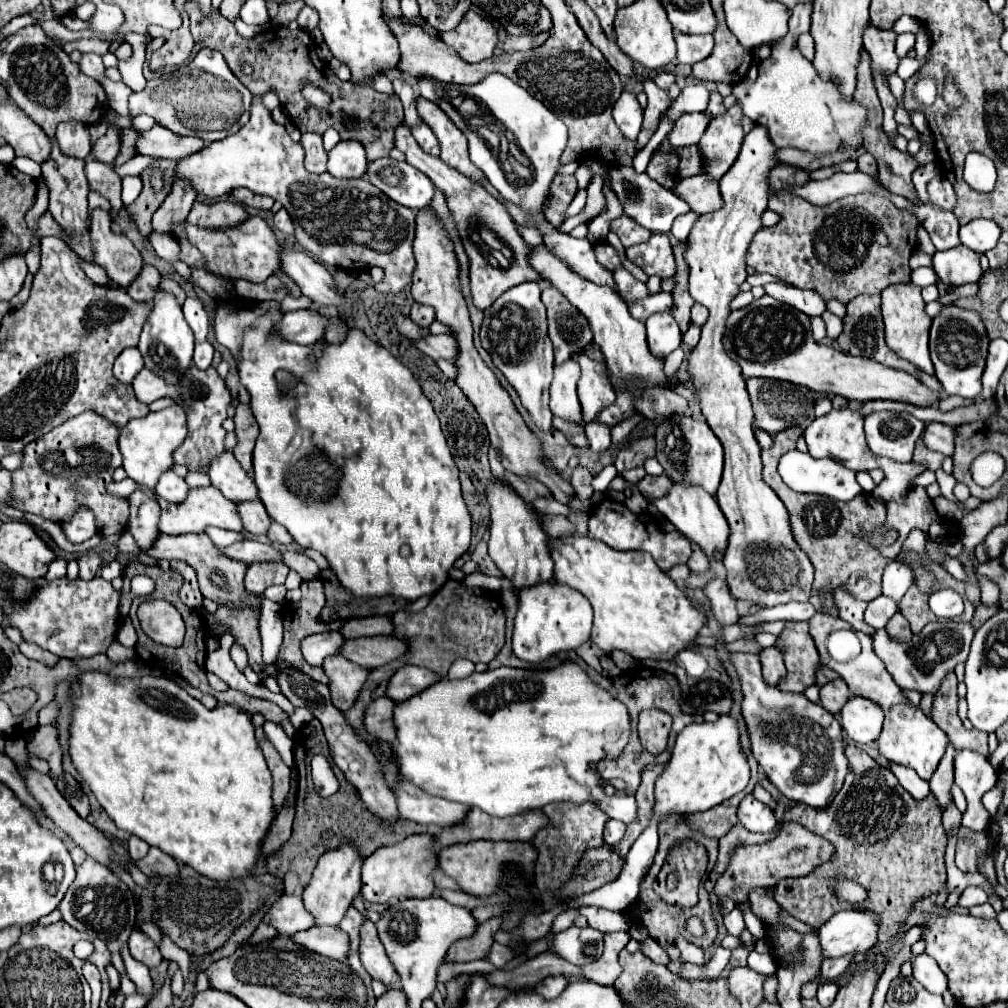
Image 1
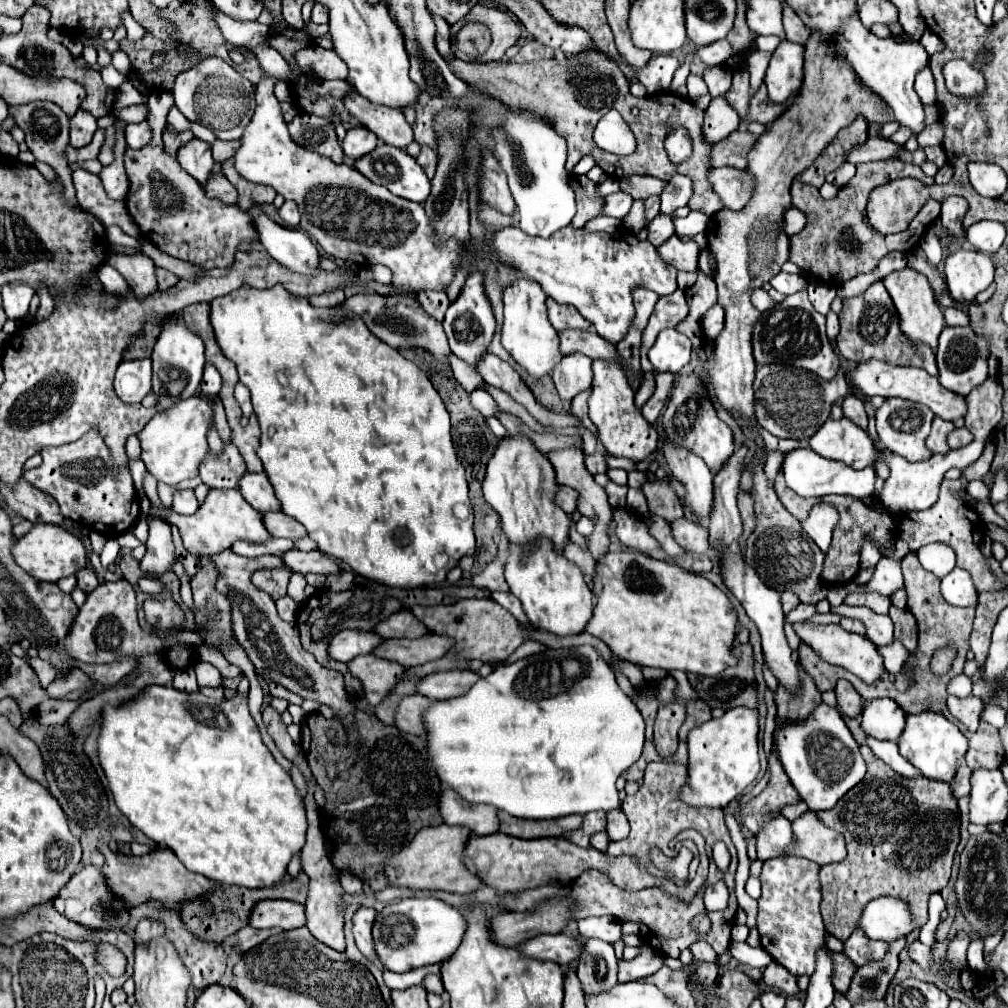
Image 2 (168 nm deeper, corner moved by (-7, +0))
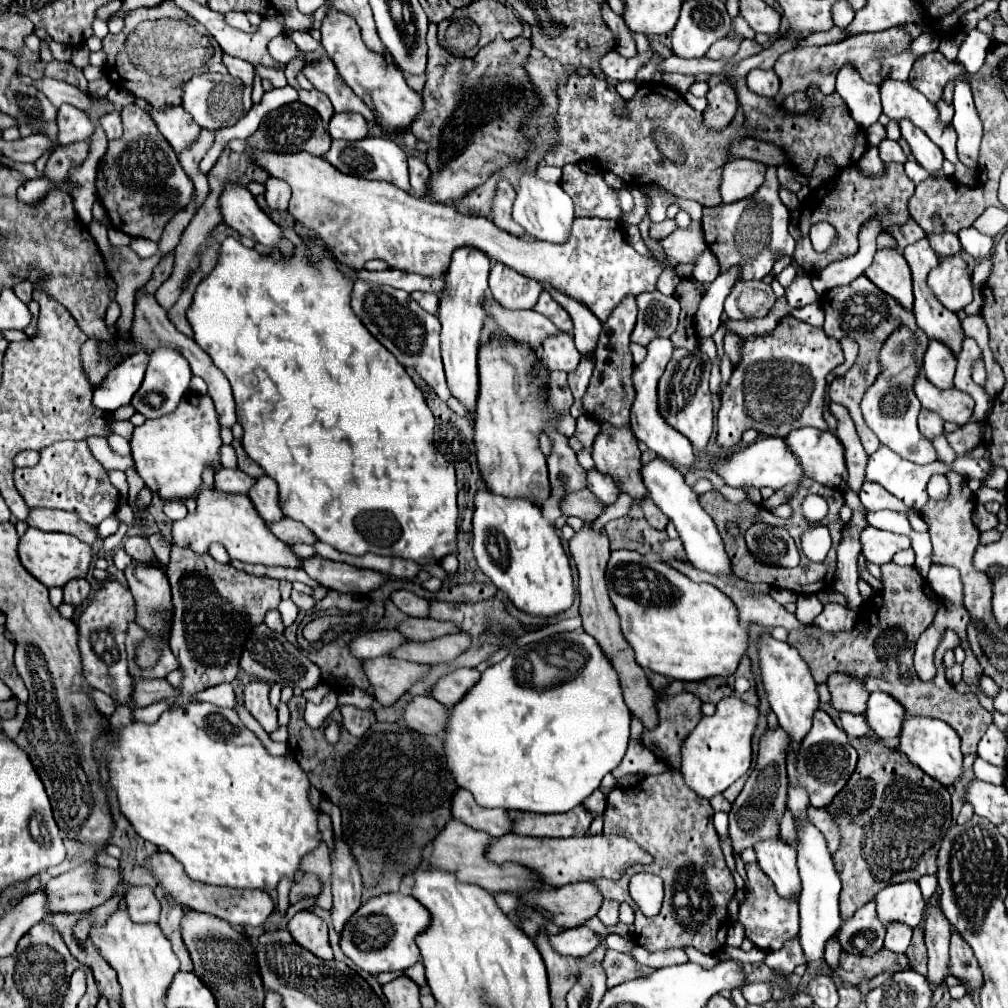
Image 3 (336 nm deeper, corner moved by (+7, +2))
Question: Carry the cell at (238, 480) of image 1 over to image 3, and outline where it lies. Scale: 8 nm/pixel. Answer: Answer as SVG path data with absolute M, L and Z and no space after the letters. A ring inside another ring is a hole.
M266 475L260 477L256 481L256 485L252 487L252 491L248 493L248 497L252 497L254 507L258 509L262 519L266 519L268 523L284 519L284 513L278 503L278 485L270 477L266 477Z

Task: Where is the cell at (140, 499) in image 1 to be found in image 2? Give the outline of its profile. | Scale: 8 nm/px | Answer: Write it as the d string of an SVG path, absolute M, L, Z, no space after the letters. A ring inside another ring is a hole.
M148 517L148 539L146 555L140 561L140 567L148 575L162 575L170 571L174 563L174 545L172 545L172 527L160 517Z

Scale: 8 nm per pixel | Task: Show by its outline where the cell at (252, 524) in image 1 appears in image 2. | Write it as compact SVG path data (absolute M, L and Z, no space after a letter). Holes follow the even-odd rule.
M282 511L262 513L262 521L264 521L264 525L266 525L266 529L270 531L272 537L296 539L296 537L304 537L306 535L306 529L296 519L284 515Z

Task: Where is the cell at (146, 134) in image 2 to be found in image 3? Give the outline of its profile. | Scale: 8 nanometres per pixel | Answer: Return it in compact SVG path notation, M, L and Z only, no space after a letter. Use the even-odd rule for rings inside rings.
M108 113L100 117L100 127L104 129L104 133L108 135L108 139L118 139L122 135L122 121L120 121L120 113Z

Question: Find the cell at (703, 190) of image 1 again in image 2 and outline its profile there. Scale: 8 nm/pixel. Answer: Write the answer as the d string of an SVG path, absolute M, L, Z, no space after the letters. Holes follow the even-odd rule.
M722 167L722 169L710 169L710 185L714 187L716 195L722 199L724 207L738 211L742 209L752 193L752 179L746 171L732 169L732 167Z

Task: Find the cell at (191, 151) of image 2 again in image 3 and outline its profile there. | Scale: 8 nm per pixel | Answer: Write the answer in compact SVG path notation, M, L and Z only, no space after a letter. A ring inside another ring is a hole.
M152 103L146 105L146 111L156 121L160 133L168 139L174 151L180 155L190 143L196 141L200 127L192 119L192 115L184 109L184 105L168 105L164 109L156 109Z

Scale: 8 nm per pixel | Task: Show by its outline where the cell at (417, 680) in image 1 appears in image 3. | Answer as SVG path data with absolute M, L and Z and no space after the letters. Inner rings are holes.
M458 669L442 677L432 687L432 697L436 697L436 701L440 701L442 705L452 707L464 699L464 693L468 693L468 689L476 685L476 681L480 681L480 673L476 669Z

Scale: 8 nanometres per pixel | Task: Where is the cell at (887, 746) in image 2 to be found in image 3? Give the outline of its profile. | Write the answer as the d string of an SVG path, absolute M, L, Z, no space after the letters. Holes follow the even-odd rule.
M840 713L840 721L842 721L842 729L848 733L850 739L854 737L864 737L870 733L870 727L864 721L864 715L854 715L854 713Z

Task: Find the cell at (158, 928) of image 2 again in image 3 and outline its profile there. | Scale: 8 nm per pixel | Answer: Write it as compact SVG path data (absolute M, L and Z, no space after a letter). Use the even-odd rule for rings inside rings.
M142 885L142 887L132 887L126 893L126 903L128 903L128 911L132 921L140 923L156 923L158 915L160 915L160 903L152 891L152 887Z

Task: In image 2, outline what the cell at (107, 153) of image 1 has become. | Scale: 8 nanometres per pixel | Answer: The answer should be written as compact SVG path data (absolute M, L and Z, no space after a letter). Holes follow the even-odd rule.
M98 129L96 135L94 135L94 141L90 141L86 147L74 149L74 147L68 145L66 157L72 163L76 163L76 161L88 161L88 159L98 159L98 151L102 149L102 139L106 139L106 133L104 133L104 129Z

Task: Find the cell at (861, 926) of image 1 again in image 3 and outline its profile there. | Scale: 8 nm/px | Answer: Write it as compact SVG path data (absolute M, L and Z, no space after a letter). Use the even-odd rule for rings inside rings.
M918 881L888 885L874 899L878 917L884 925L892 921L902 921L910 927L916 927L924 919L926 901L922 899Z

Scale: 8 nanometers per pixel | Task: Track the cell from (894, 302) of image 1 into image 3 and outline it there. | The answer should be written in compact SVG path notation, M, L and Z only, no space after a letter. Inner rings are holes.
M878 249L872 265L864 271L864 275L874 285L878 285L878 289L898 299L902 307L912 309L912 275L904 255L898 249Z

